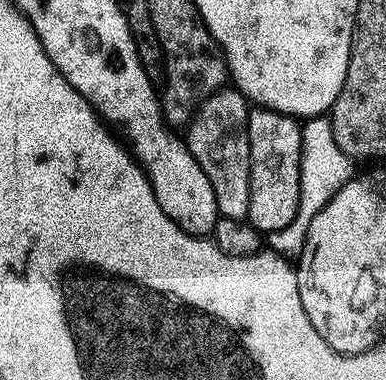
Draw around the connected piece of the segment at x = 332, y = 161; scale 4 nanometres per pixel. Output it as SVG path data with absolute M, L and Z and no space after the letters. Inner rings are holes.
M326 116L307 119L301 127L303 132L300 153L299 208L294 220L286 228L266 236L267 247L287 258L299 257L305 244L306 232L314 216L326 206L345 183L354 176L353 159L350 159L334 140L332 121Z

